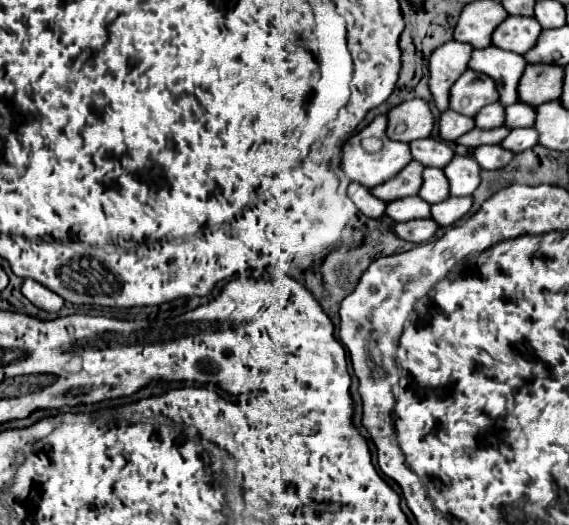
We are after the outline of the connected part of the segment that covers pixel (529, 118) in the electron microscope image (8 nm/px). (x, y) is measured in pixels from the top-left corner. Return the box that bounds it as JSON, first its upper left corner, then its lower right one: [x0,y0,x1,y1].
[505,102,535,128]

